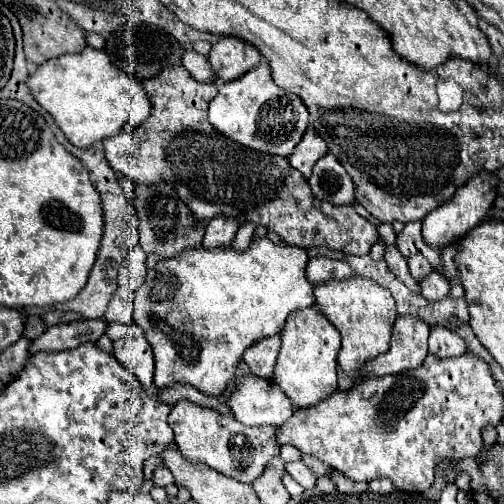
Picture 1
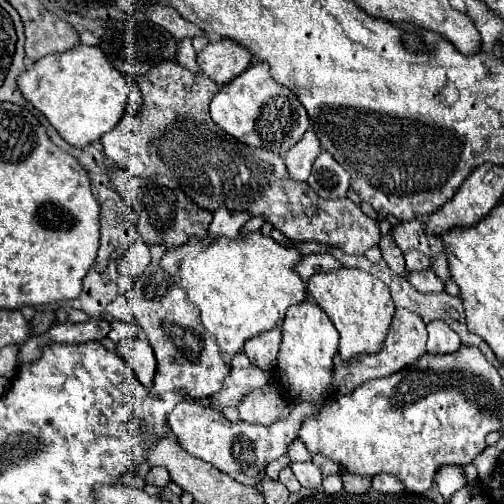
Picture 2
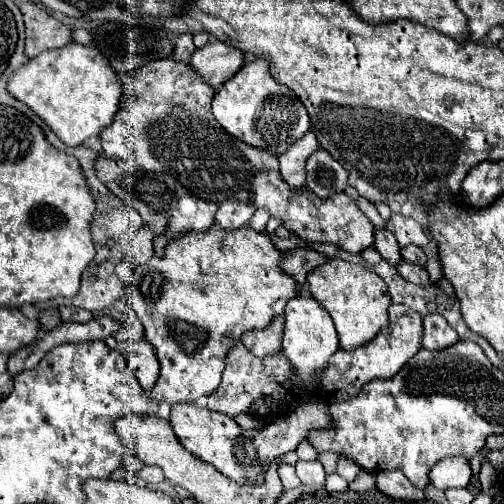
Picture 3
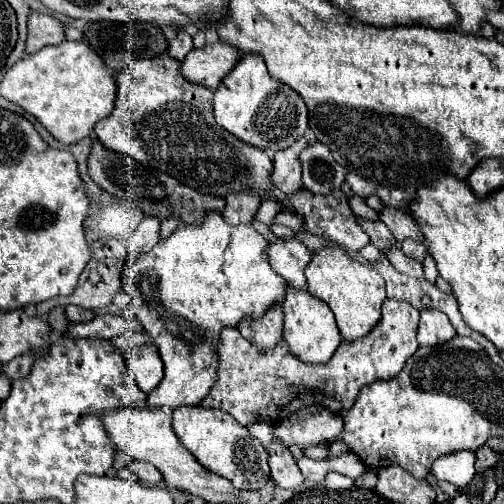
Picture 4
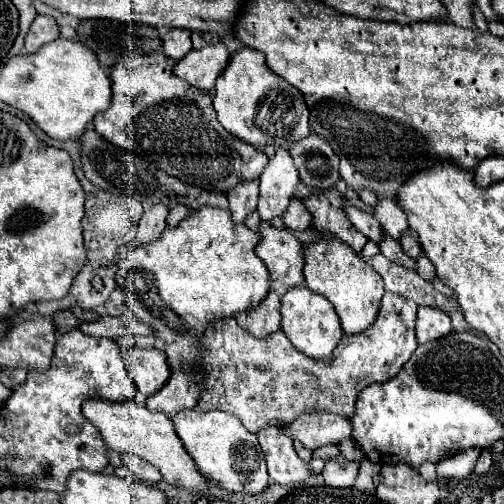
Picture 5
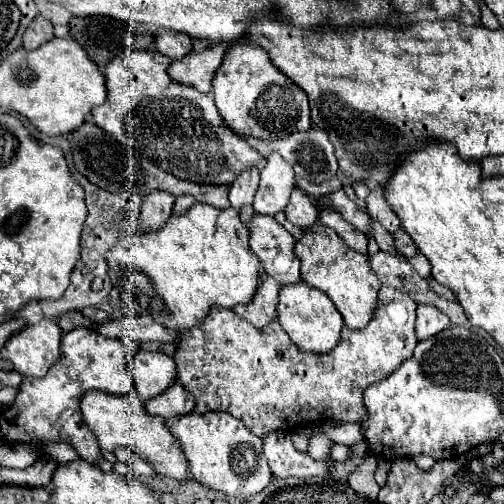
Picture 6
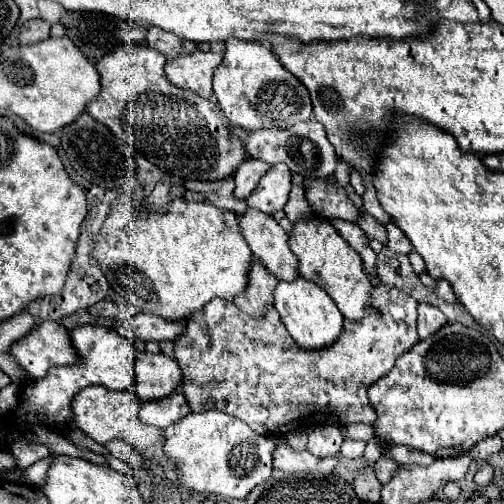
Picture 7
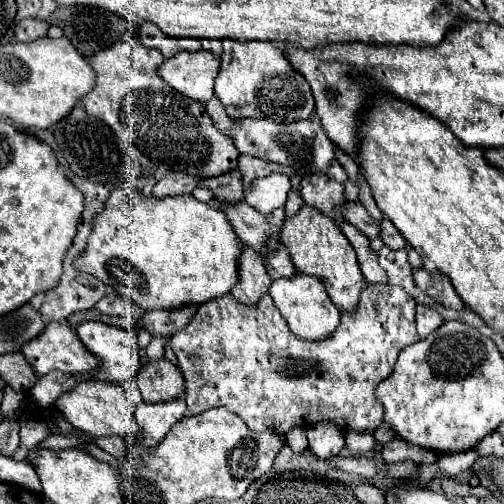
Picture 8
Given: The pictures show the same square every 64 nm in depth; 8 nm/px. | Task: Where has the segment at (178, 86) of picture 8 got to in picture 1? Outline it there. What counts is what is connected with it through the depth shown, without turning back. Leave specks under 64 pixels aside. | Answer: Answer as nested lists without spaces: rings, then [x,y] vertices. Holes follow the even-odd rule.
[[[222,36],[216,44],[212,44],[208,60],[212,68],[216,68],[218,78],[228,82],[244,76],[244,72],[258,66],[262,54],[258,52],[258,48],[240,38]]]

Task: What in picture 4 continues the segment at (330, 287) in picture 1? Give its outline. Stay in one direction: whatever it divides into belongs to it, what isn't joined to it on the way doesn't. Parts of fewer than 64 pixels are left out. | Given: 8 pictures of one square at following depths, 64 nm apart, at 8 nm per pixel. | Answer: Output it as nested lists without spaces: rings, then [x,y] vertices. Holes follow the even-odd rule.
[[[326,248],[314,254],[314,260],[306,268],[306,278],[308,278],[308,292],[318,300],[326,302],[334,312],[342,340],[346,342],[358,340],[368,332],[372,332],[372,328],[376,328],[376,324],[380,322],[382,304],[386,298],[386,286],[384,278],[372,266],[364,266],[352,260],[350,256],[344,254],[344,250]]]

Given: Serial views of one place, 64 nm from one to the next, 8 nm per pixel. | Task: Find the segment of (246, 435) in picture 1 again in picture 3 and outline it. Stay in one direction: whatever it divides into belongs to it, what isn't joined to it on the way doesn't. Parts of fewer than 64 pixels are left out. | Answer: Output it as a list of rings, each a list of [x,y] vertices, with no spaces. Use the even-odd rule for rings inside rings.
[[[306,400],[286,416],[278,416],[268,424],[268,428],[262,428],[258,432],[240,428],[234,418],[224,416],[222,412],[198,408],[194,404],[174,404],[170,412],[170,424],[180,444],[188,452],[208,464],[214,464],[218,472],[230,476],[238,484],[244,484],[260,482],[274,458],[294,450],[294,446],[298,446],[298,442],[306,438],[308,428],[328,428],[328,424],[332,424],[332,418],[328,416],[328,406],[322,400]]]

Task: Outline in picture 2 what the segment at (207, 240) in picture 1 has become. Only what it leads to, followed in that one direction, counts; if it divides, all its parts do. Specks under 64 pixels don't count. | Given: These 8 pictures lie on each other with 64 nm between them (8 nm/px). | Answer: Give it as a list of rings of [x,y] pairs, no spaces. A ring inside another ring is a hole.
[[[214,212],[214,220],[208,228],[208,236],[212,238],[236,238],[240,228],[246,224],[248,216],[232,214],[232,212]]]

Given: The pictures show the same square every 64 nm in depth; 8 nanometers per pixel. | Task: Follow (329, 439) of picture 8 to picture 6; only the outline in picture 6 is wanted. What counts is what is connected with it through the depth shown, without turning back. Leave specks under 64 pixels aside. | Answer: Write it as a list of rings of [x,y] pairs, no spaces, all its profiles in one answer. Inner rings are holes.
[[[314,434],[310,438],[310,446],[308,446],[308,454],[314,458],[314,460],[326,460],[328,452],[330,452],[330,446],[332,442],[328,438],[324,438],[322,434]]]

